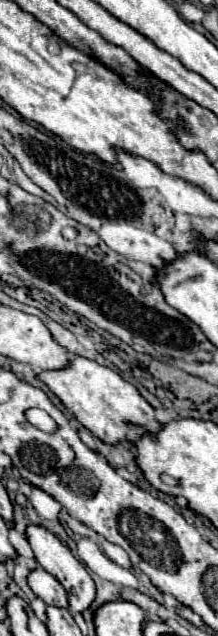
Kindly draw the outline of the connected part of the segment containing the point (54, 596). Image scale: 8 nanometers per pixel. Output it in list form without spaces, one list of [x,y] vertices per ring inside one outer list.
[[[36,567],[30,575],[28,575],[28,585],[30,589],[46,603],[46,605],[58,605],[58,607],[68,607],[68,595],[64,591],[64,587],[60,585],[60,581],[56,577],[52,577],[48,571],[44,571],[42,567]]]

